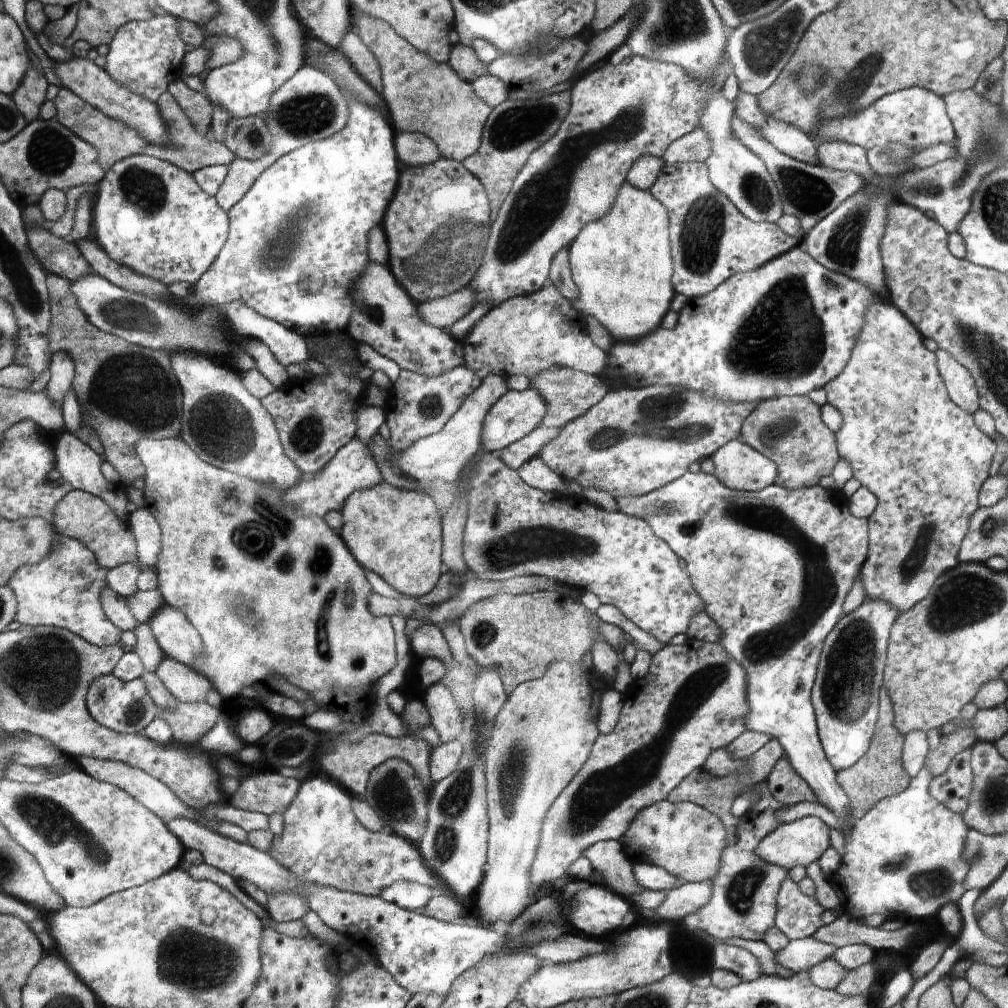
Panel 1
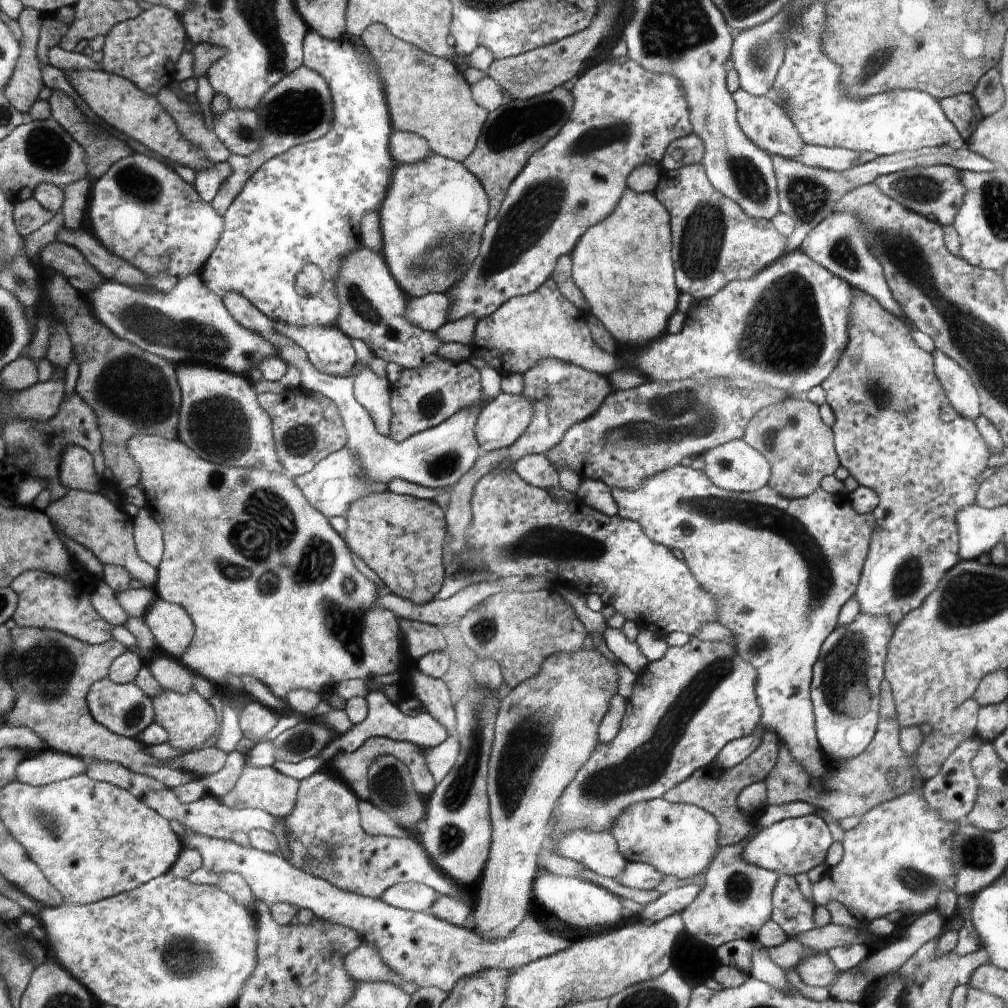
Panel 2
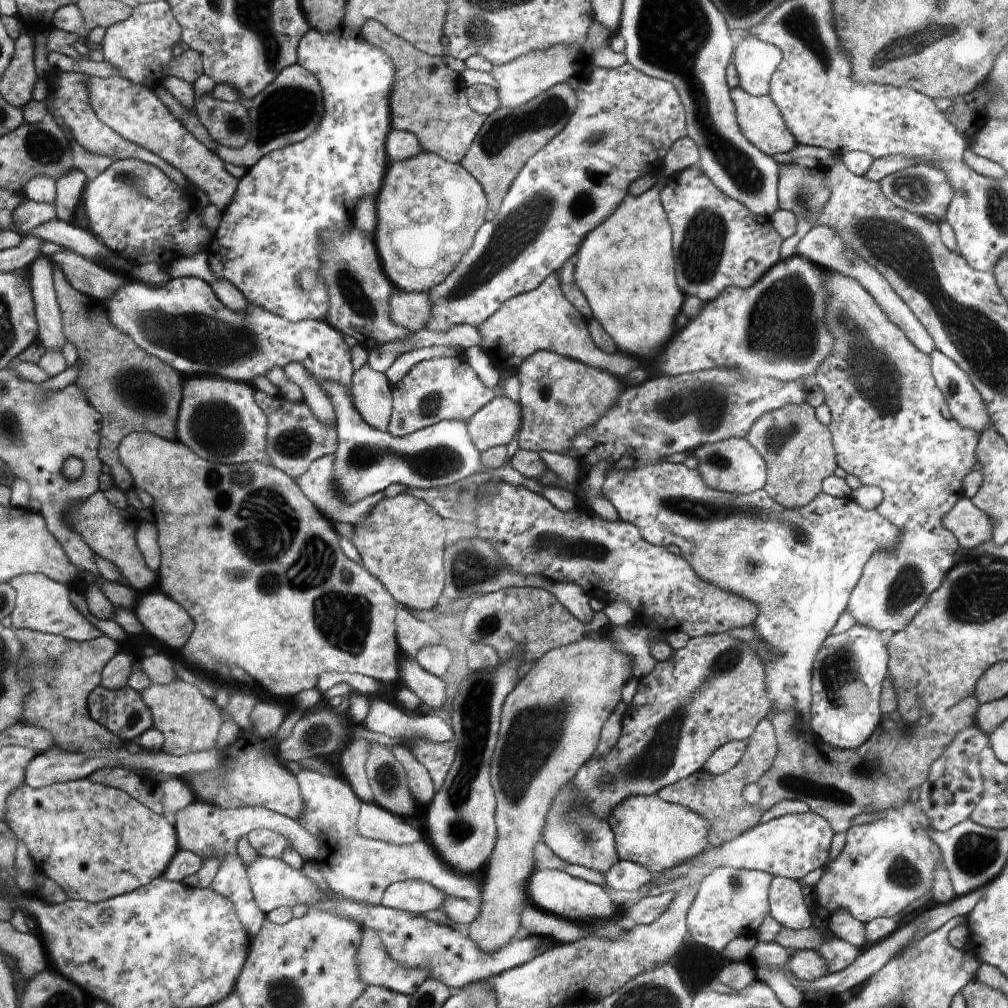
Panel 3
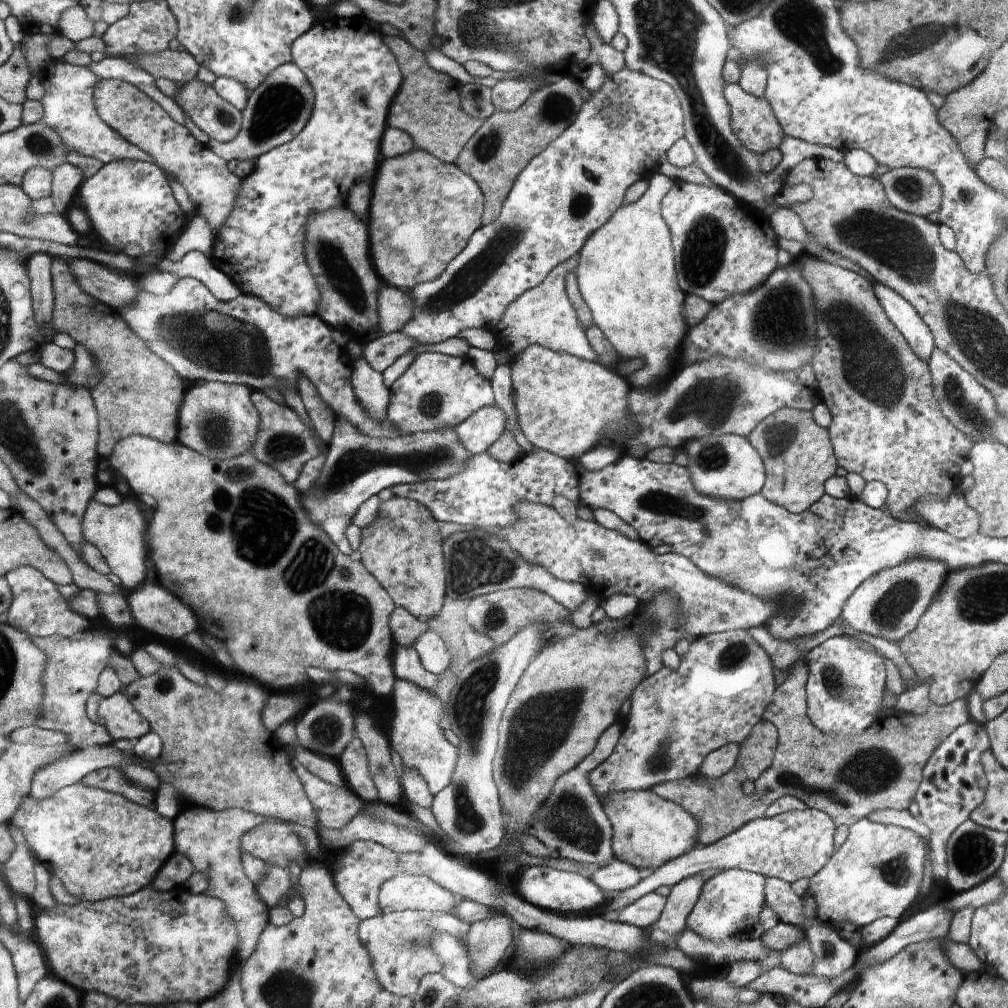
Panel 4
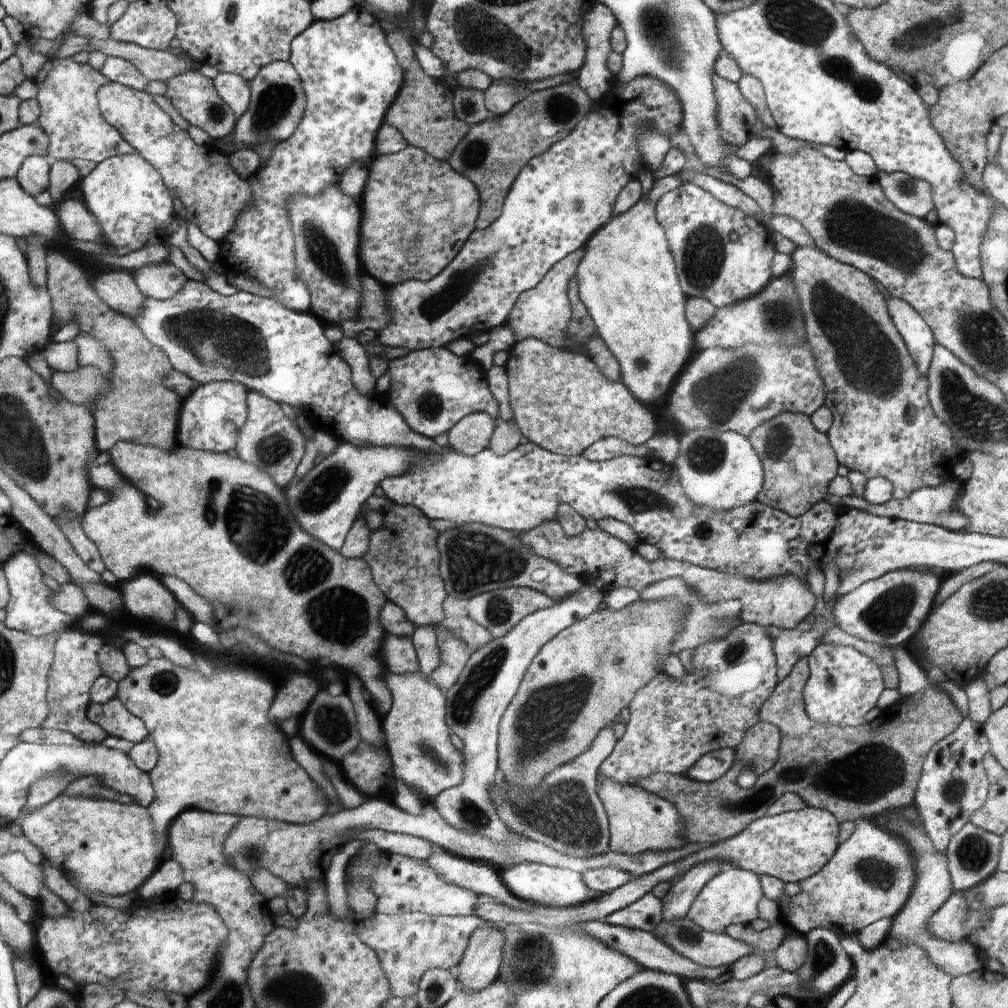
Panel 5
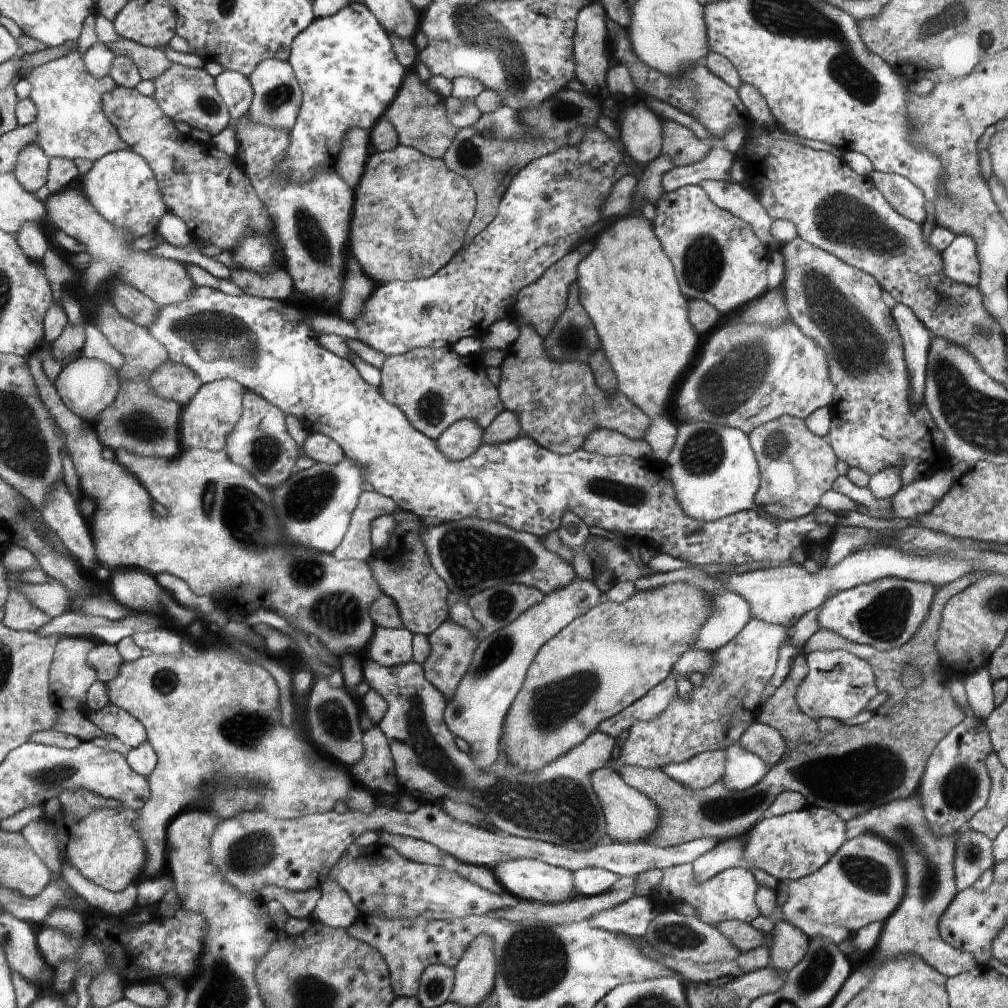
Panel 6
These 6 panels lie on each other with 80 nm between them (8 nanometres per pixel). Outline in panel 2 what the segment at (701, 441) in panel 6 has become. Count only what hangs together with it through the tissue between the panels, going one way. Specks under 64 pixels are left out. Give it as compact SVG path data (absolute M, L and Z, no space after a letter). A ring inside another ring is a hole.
M734 439L703 454L703 471L720 488L736 492L758 491L771 480L771 463L760 451L752 448L744 439Z

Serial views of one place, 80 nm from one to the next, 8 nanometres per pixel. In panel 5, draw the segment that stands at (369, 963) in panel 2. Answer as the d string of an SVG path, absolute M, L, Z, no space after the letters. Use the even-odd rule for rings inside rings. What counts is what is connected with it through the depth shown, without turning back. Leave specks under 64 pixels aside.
M418 911L387 915L376 912L371 919L357 920L355 928L357 935L378 954L379 963L390 981L391 994L414 998L426 972L431 969L456 970L475 928L482 923L490 922L474 915L430 916Z

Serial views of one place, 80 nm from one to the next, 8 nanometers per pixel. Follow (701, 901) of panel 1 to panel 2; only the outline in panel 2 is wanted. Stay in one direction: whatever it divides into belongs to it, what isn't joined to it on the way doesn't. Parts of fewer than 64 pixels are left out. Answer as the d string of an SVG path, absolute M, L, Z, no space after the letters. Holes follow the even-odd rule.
M700 881L680 888L664 888L661 895L651 903L643 906L643 910L636 918L645 922L655 923L667 916L681 913L701 891Z

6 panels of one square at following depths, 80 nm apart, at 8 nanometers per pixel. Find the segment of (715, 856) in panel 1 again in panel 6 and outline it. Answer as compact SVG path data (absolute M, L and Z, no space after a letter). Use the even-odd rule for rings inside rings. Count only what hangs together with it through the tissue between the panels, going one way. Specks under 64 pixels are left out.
M608 767L595 770L591 774L591 785L603 808L607 824L607 841L625 845L646 843L644 841L648 841L661 827L663 809L651 797L628 786L616 771Z

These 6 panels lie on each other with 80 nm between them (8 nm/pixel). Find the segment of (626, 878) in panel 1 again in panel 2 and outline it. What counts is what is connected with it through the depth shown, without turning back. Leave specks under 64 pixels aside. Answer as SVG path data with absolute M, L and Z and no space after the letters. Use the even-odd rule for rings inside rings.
M575 831L554 845L554 852L583 862L593 873L611 879L616 879L627 865L616 839L606 832Z

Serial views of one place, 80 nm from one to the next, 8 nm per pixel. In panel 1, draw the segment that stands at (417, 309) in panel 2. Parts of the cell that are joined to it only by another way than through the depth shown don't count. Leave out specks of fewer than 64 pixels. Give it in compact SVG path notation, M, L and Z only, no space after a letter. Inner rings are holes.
M464 287L451 295L420 304L419 313L428 324L438 328L449 328L474 308L475 292L470 287Z

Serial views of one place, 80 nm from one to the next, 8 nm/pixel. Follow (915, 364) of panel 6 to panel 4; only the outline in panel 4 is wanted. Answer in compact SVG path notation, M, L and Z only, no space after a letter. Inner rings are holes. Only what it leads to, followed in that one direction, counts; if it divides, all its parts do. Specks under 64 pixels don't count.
M873 278L872 284L875 285L876 299L888 319L902 333L916 356L928 361L936 346L931 330L920 318L916 309L884 283Z

